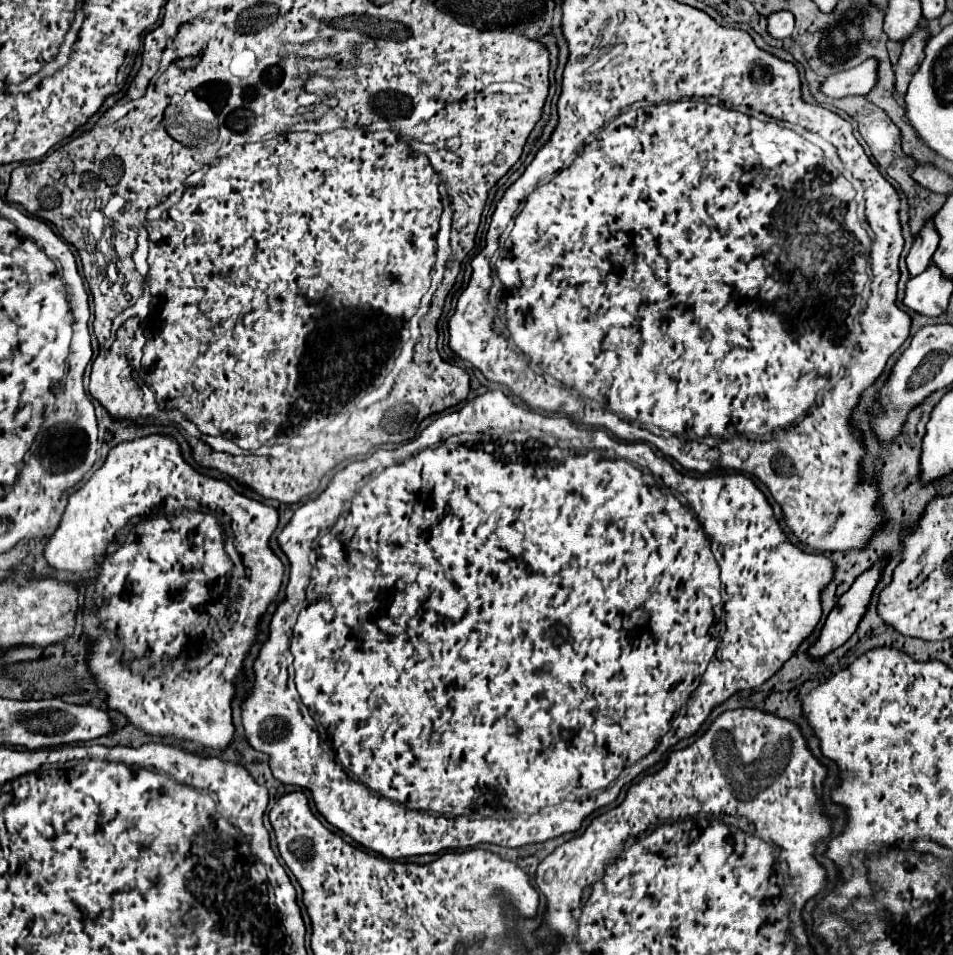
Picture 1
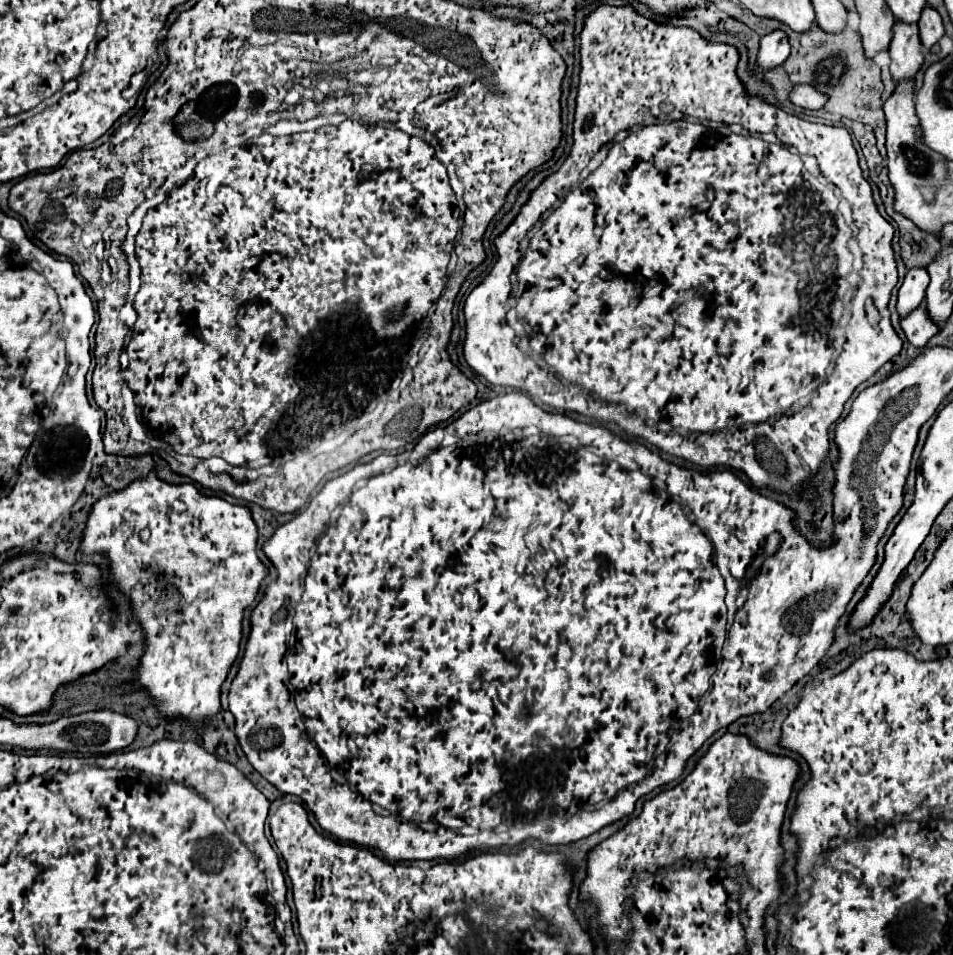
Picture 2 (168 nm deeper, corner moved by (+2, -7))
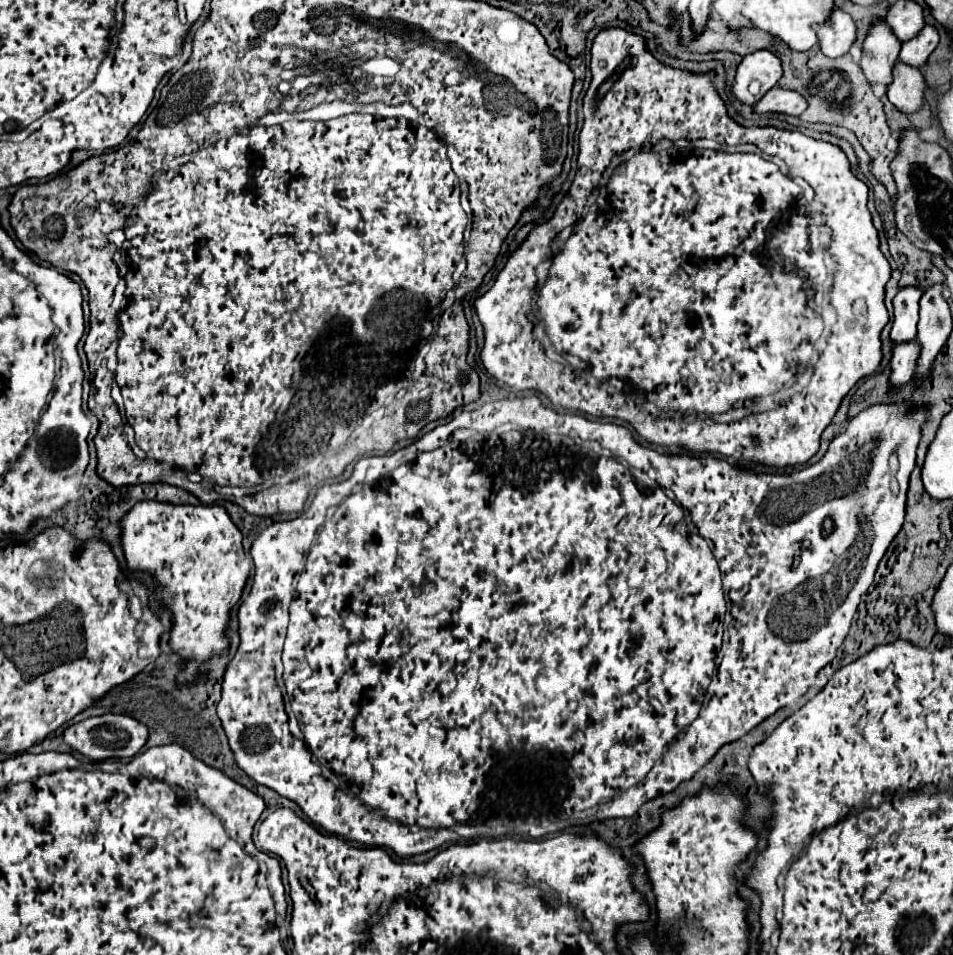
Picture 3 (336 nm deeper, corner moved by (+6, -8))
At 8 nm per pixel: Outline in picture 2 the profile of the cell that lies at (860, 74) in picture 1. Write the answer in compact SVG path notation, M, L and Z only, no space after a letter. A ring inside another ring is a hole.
M799 84L799 86L793 86L793 90L789 92L789 100L801 108L821 110L825 106L827 98L821 92L817 92L815 88L811 88L809 84Z

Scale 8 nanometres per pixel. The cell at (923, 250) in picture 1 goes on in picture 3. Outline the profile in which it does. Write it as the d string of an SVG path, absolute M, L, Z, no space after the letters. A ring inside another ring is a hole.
M915 285L899 287L899 293L893 299L893 309L895 309L895 321L891 327L891 339L895 343L911 341L915 339L917 333L917 321L919 321L919 299L921 299L921 289Z

